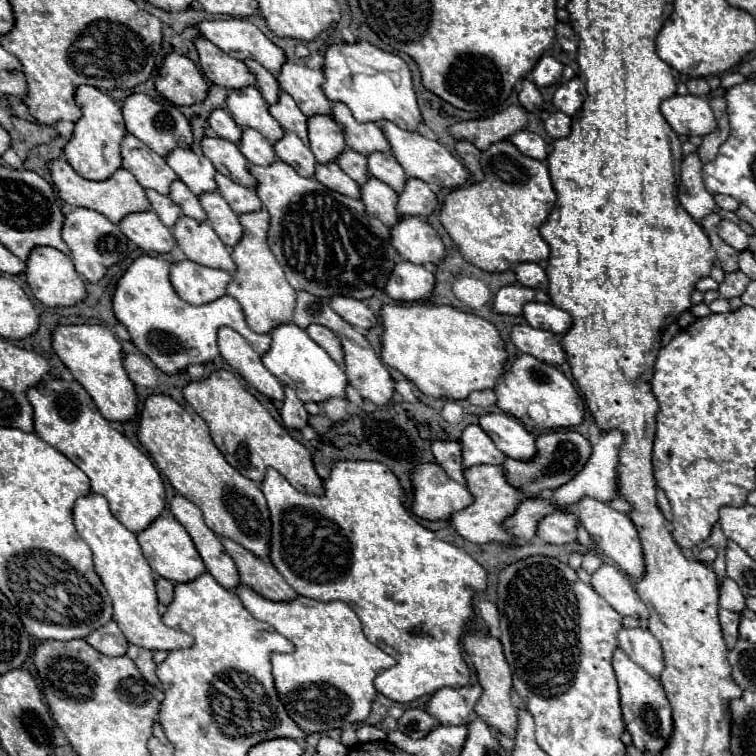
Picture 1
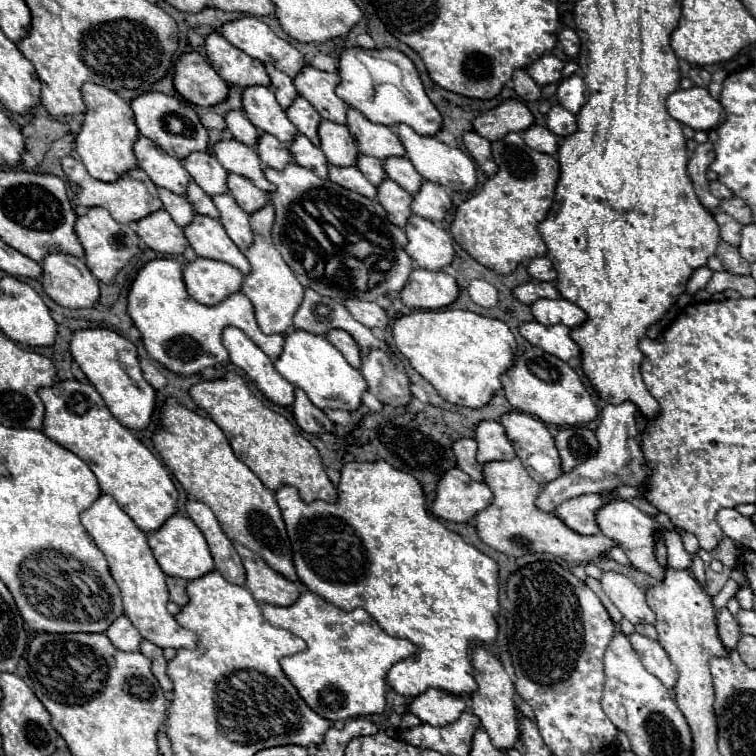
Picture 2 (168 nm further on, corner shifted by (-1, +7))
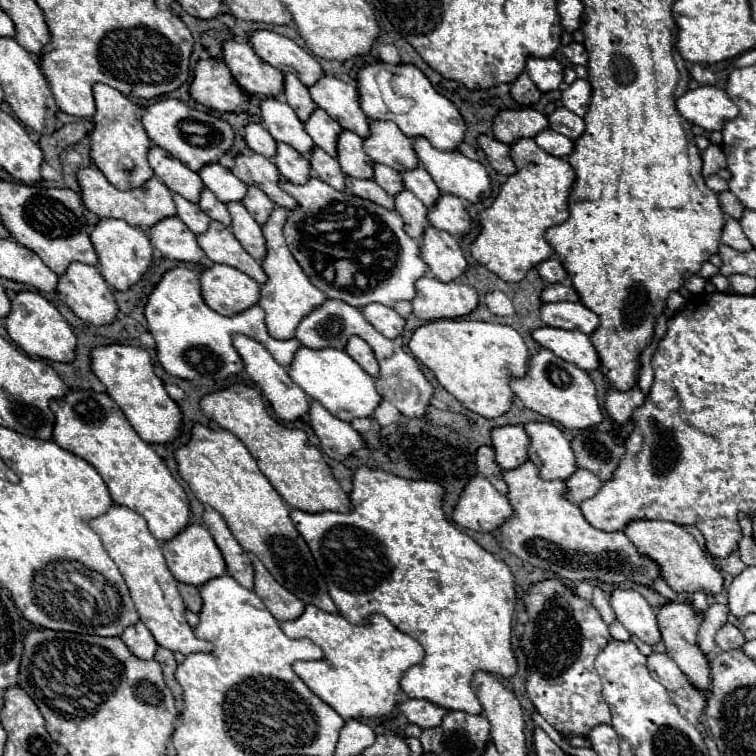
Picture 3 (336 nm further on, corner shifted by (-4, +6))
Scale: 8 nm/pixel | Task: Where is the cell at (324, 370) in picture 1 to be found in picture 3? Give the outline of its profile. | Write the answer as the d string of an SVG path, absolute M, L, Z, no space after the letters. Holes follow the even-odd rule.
M300 347L294 355L292 365L288 367L292 381L302 387L302 391L320 401L334 417L342 421L352 421L358 417L372 417L374 409L380 405L382 397L374 387L374 379L346 353L338 349L308 349Z

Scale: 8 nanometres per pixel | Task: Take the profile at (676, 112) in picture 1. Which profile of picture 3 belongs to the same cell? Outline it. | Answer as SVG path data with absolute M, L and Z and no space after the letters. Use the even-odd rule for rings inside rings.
M702 85L698 89L686 91L676 107L684 119L694 125L700 125L706 131L720 131L726 121L738 115L738 107L728 97L722 87Z

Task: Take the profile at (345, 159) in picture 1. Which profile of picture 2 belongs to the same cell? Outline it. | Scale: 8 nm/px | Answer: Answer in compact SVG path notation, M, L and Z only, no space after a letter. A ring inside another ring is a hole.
M359 154L357 156L357 164L355 164L363 176L373 184L381 184L381 180L385 178L385 170L383 170L383 162L379 158L373 158L373 156L365 156L365 154Z

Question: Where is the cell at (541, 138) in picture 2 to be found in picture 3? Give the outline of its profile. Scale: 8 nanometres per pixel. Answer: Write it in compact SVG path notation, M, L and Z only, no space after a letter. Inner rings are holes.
M544 129L542 133L538 133L538 135L534 137L534 141L536 141L546 153L550 153L550 155L554 155L554 157L568 157L568 155L572 153L572 149L574 149L574 143L572 143L568 137L556 133L554 129Z

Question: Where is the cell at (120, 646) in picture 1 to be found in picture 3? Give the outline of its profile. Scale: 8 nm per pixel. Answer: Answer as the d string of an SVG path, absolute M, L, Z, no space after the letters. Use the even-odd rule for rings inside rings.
M136 623L132 627L128 627L122 637L120 637L128 649L132 649L132 653L140 659L154 659L158 643L154 639L154 635L148 631L148 627L144 623Z

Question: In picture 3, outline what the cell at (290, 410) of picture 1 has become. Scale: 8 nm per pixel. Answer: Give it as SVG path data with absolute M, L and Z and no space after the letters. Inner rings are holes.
M310 401L312 429L322 443L322 451L336 461L344 461L366 447L364 437L346 421L334 417L318 401Z

